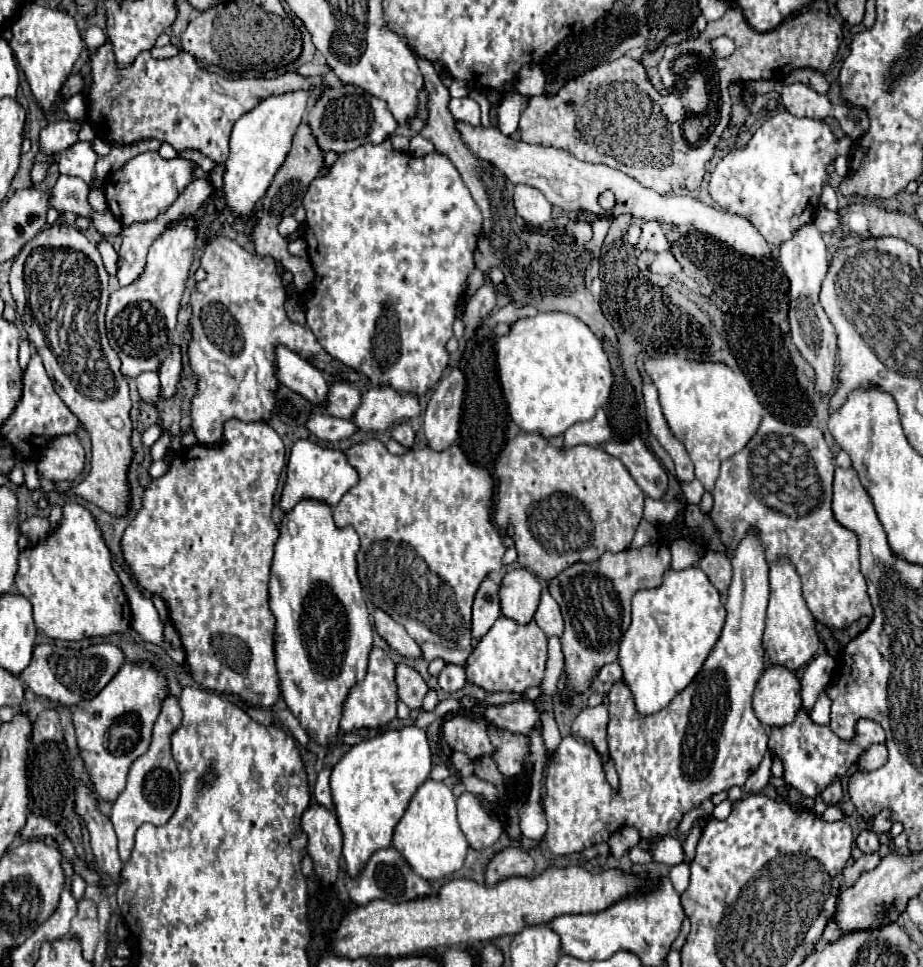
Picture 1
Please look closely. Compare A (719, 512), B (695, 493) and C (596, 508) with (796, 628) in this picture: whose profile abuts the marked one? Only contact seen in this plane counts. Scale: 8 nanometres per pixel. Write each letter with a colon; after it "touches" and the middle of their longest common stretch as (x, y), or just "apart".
A: touches (801, 584)
B: apart
C: apart

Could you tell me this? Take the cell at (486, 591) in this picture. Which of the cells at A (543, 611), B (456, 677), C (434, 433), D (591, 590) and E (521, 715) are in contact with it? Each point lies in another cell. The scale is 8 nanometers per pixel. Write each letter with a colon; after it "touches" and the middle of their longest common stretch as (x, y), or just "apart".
A: apart
B: apart
C: apart
D: apart
E: apart

